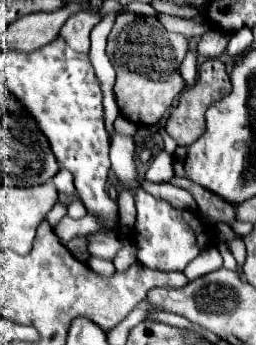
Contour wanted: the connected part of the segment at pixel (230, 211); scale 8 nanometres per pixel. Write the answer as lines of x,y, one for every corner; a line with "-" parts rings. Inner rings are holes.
172,177
168,183
186,189
186,191
194,197
198,209
200,209
202,213
206,213
208,217
212,217
212,219
216,219
216,221
222,221
222,223
230,223
230,221
234,221
234,213
236,213
236,209
234,209
232,205
228,205
226,201
222,201
220,197
216,197
214,193
202,189
200,185
194,185
194,183
188,181
188,179

